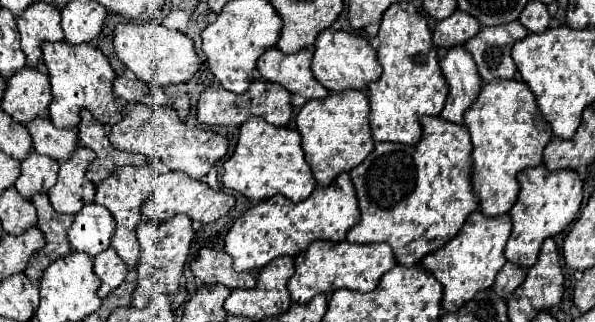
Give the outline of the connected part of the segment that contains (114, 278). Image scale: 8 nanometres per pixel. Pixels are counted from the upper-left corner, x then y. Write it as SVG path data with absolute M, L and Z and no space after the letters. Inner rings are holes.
M113 247L105 249L93 259L93 273L101 279L99 297L105 299L113 289L117 289L125 277L127 277L127 265L121 261L121 257L113 251Z

